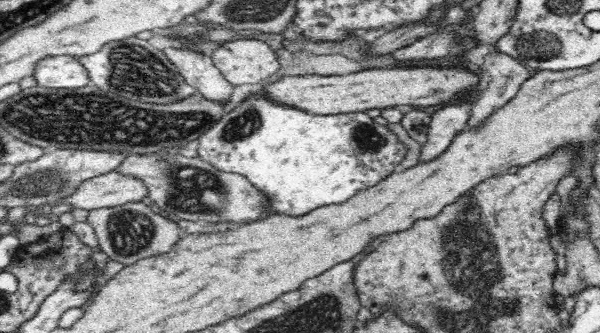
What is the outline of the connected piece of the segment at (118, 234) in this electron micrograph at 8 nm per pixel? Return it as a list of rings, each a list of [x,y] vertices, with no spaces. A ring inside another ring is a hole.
[[[143,201],[136,205],[128,202],[116,207],[93,209],[88,213],[87,222],[94,228],[99,249],[110,260],[122,265],[132,265],[139,259],[150,259],[152,255],[168,253],[180,239],[177,220],[164,217],[159,210]]]

